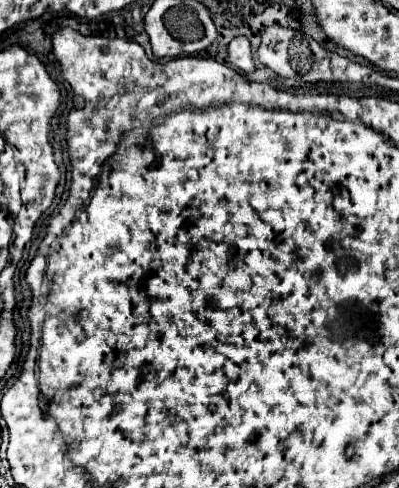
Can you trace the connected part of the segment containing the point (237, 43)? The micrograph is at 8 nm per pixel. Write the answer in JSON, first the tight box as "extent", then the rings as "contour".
{"extent":[229,37,255,73],"contour":[[[235,37],[229,43],[229,61],[245,71],[245,73],[253,73],[255,65],[253,65],[253,53],[251,53],[251,43],[247,37]]]}

